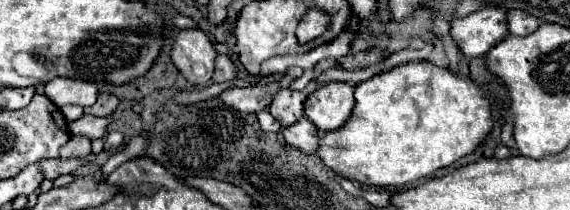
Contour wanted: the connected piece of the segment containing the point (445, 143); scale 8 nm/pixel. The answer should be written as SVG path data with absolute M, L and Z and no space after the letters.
M407 62L389 72L355 86L353 116L337 132L321 132L317 156L341 178L367 186L403 186L431 176L435 170L451 166L465 154L471 154L491 132L491 104L481 88L469 78L447 72L431 62Z

